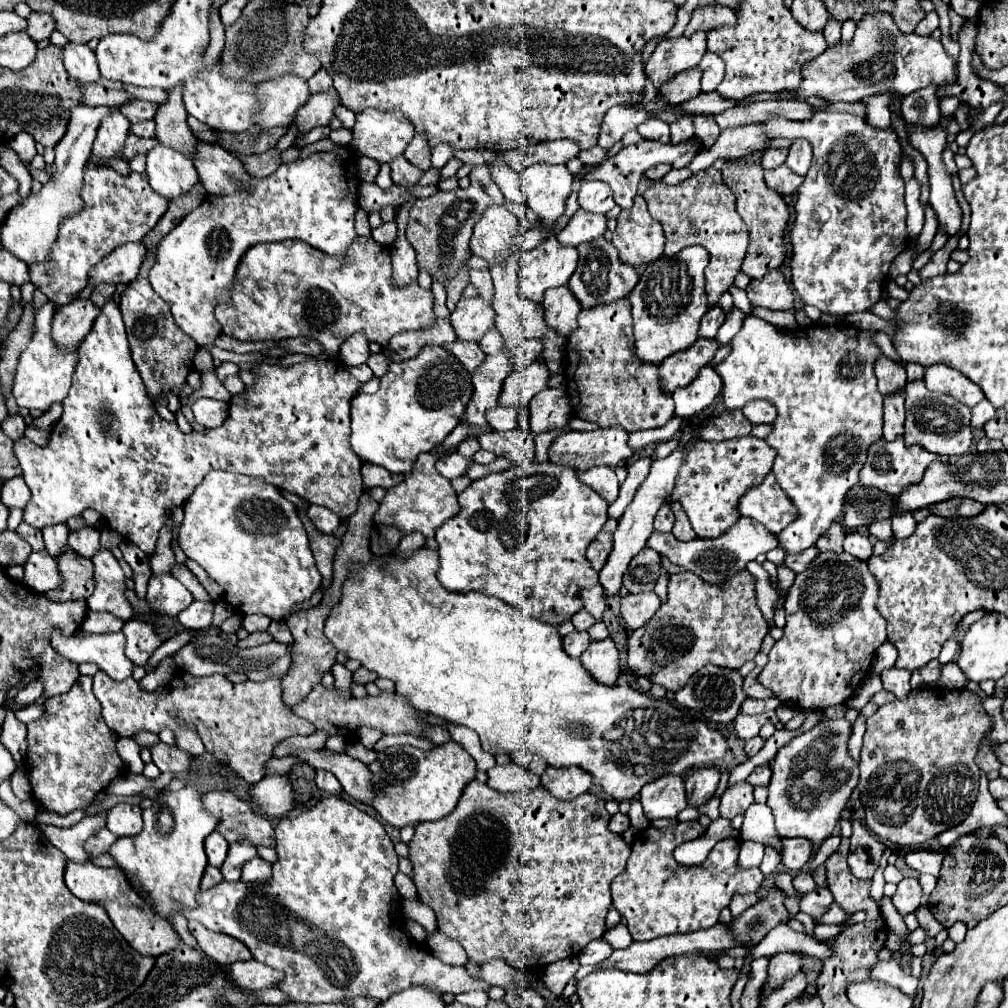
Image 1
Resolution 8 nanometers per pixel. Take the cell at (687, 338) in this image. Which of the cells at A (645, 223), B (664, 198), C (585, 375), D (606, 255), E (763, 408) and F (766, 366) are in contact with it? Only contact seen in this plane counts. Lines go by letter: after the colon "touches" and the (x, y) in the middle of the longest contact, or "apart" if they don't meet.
A: touches (650, 263)
B: touches (703, 270)
C: touches (632, 337)
D: touches (635, 284)
E: apart
F: apart

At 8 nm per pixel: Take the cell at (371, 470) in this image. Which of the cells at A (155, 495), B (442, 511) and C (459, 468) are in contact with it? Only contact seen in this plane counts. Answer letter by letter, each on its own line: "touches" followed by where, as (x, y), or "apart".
A: touches (361, 477)
B: touches (397, 484)
C: apart

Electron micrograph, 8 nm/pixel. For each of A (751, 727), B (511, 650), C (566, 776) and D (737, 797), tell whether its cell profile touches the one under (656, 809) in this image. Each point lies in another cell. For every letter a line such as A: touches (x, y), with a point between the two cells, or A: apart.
A: apart
B: touches (658, 779)
C: apart
D: apart

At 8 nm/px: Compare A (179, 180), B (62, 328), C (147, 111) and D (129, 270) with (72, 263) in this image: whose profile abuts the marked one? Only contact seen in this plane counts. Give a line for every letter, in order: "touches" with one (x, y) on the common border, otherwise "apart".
A: touches (153, 188)
B: touches (66, 304)
C: apart
D: touches (109, 254)

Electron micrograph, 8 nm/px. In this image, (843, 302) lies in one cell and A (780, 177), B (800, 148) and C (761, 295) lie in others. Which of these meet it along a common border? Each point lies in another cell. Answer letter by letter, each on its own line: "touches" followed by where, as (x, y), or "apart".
A: touches (799, 186)
B: touches (812, 151)
C: touches (792, 288)

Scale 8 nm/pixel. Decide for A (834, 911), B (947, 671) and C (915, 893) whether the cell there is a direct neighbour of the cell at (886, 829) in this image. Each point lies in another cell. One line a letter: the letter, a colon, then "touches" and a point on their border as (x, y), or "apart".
A: apart
B: touches (949, 688)
C: apart

